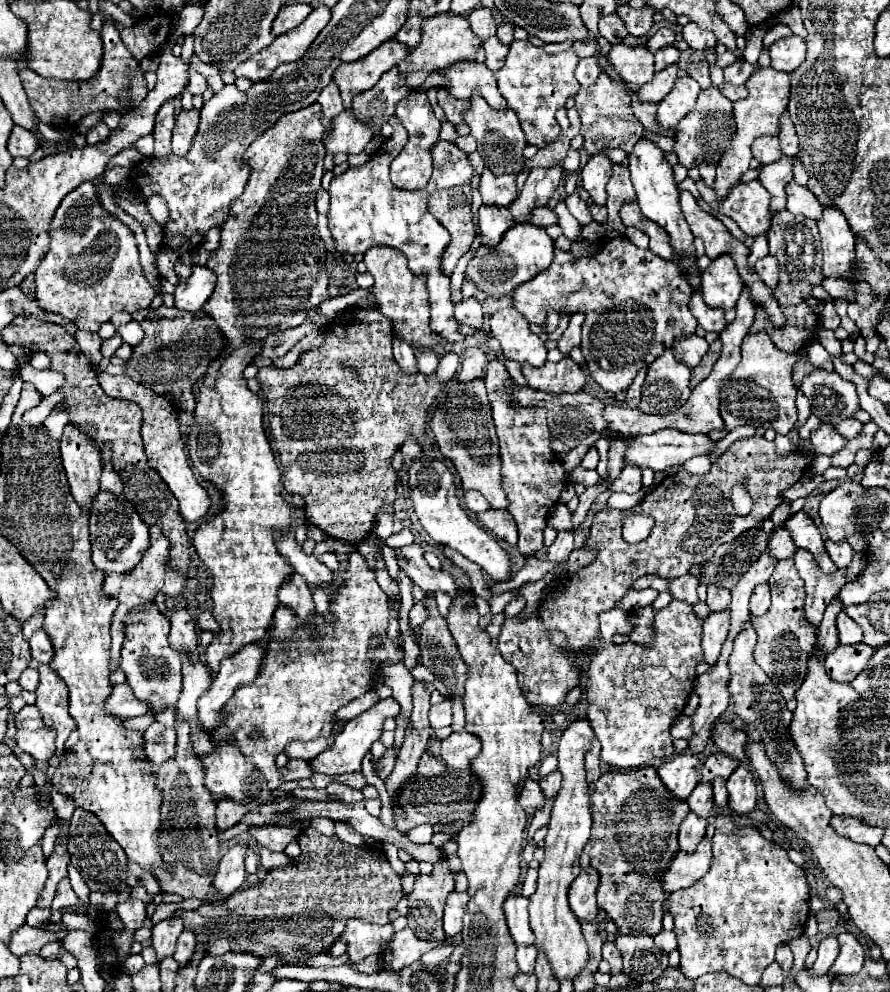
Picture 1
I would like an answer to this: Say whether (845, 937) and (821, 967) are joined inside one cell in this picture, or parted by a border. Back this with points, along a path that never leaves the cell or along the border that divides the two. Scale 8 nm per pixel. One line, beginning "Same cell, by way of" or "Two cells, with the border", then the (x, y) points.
Two cells, with the border (828, 975), (828, 972), (831, 970), (832, 964), (834, 964), (839, 954), (839, 940), (837, 934)

